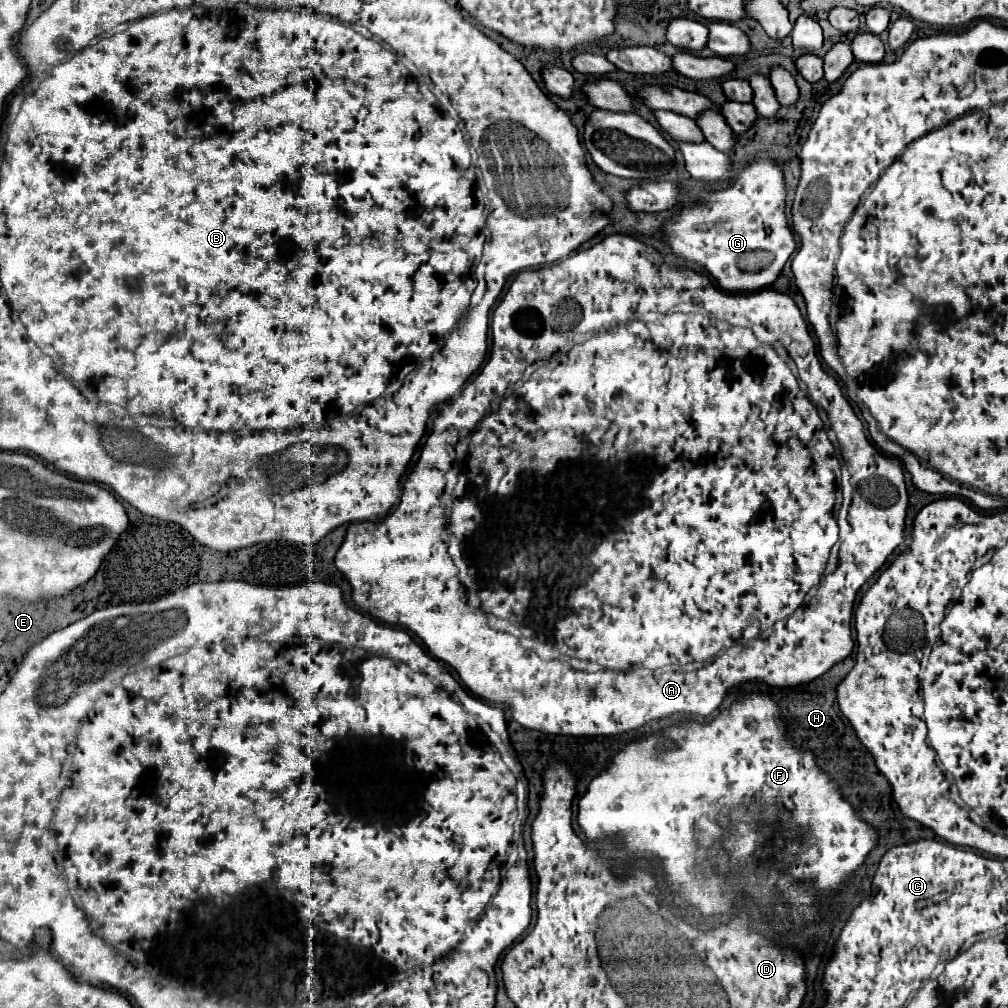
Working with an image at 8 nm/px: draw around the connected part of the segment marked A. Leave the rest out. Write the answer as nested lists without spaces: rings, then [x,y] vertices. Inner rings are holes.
[[[612,234],[606,236],[600,244],[574,252],[562,262],[538,270],[522,270],[516,274],[514,282],[492,314],[492,350],[488,362],[482,366],[478,376],[468,382],[468,386],[464,386],[460,396],[454,396],[448,406],[442,408],[442,414],[434,418],[432,434],[422,448],[420,460],[406,478],[398,508],[386,516],[384,522],[362,522],[360,526],[350,526],[342,546],[334,556],[334,564],[350,582],[352,602],[358,608],[374,616],[378,622],[412,630],[426,644],[432,656],[444,660],[458,672],[462,682],[474,694],[488,702],[508,704],[512,718],[524,729],[564,736],[608,736],[628,732],[652,720],[668,718],[674,714],[706,718],[724,702],[730,690],[740,688],[742,684],[760,682],[774,688],[806,684],[850,656],[854,648],[850,622],[856,594],[904,542],[906,508],[908,492],[904,486],[900,462],[880,454],[868,442],[864,426],[844,398],[838,382],[834,376],[824,372],[816,356],[814,340],[810,338],[792,296],[774,288],[746,294],[726,292],[700,272],[668,266],[664,262],[664,254],[660,254],[654,246],[640,242],[634,236]],[[792,372],[798,372],[800,380],[806,382],[808,391],[798,386],[798,380]],[[456,443],[469,443],[465,457],[457,457]],[[836,453],[844,456],[852,474],[850,482],[856,492],[848,512],[852,532],[842,542],[838,568],[832,573],[826,573],[824,570],[828,566],[830,550],[838,542],[836,516],[842,506],[842,468]],[[455,466],[460,469],[460,476],[452,492],[454,504],[446,509],[438,502],[438,496],[446,484],[446,470]],[[590,468],[602,468],[604,472],[584,472]],[[486,514],[494,514],[496,526],[486,524]],[[460,540],[466,548],[468,564],[476,568],[478,580],[484,582],[484,590],[478,588],[482,610],[492,616],[496,616],[496,612],[500,612],[500,616],[524,616],[522,634],[540,640],[540,649],[526,650],[514,636],[488,628],[484,612],[468,606],[468,593],[458,578],[460,568],[455,563],[460,558],[464,561]],[[818,582],[816,596],[808,605],[804,605],[804,609],[800,608],[808,590]],[[796,608],[799,609],[788,620],[776,622],[784,616],[790,616]]]

